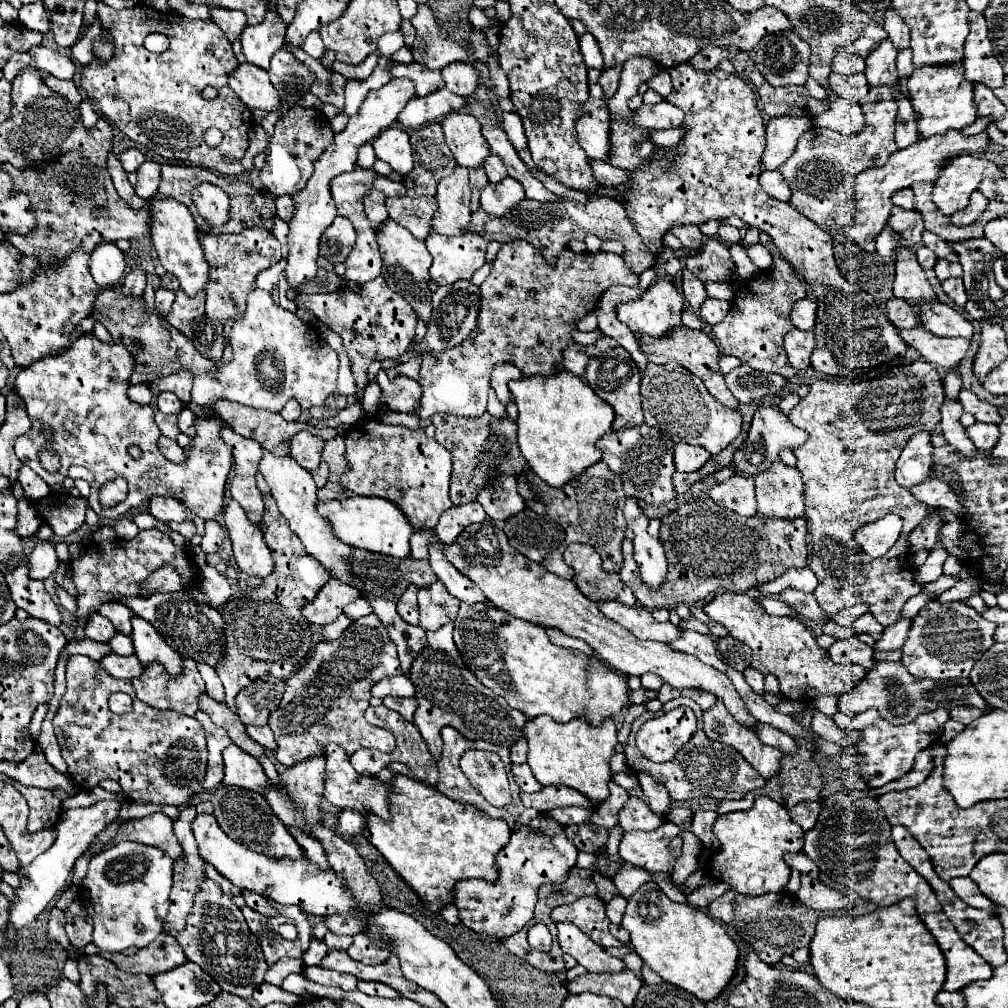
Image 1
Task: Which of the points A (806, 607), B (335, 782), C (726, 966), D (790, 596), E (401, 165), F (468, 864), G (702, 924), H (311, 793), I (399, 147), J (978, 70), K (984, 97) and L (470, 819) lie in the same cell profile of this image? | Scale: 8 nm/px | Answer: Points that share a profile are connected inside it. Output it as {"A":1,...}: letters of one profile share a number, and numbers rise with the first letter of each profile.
{"A":1,"B":2,"C":3,"D":1,"E":4,"F":5,"G":3,"H":6,"I":4,"J":7,"K":8,"L":5}

